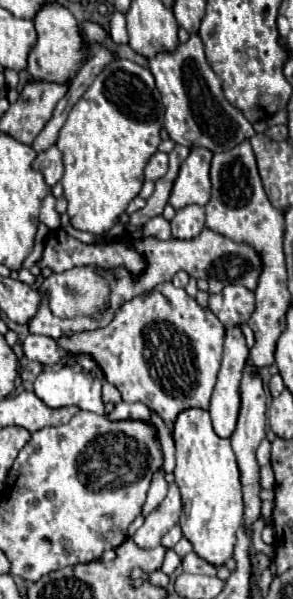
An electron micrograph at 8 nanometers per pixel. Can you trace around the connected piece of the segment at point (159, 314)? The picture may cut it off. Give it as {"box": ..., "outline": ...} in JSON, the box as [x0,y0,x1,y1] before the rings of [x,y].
{"box":[59,283,225,433],"outline":[[[159,283],[149,293],[143,293],[141,297],[125,303],[105,329],[97,329],[93,333],[79,333],[77,337],[61,337],[59,345],[67,351],[89,353],[103,369],[107,381],[121,391],[123,401],[145,403],[165,421],[165,425],[173,433],[173,423],[179,413],[195,407],[209,409],[209,399],[221,367],[223,339],[225,327],[211,313],[211,309],[201,309],[195,299],[191,299],[183,289],[175,287],[173,283]]]}

